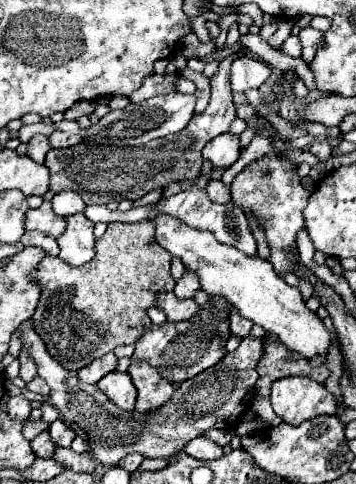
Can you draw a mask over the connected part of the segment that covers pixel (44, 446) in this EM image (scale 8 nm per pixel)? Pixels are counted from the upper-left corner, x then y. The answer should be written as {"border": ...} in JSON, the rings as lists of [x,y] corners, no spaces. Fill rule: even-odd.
{"border":[[[43,430],[43,432],[41,432],[41,434],[31,442],[31,448],[33,448],[35,456],[39,456],[39,458],[49,458],[49,456],[53,456],[55,444],[51,442],[49,432],[47,432],[47,430]]]}

